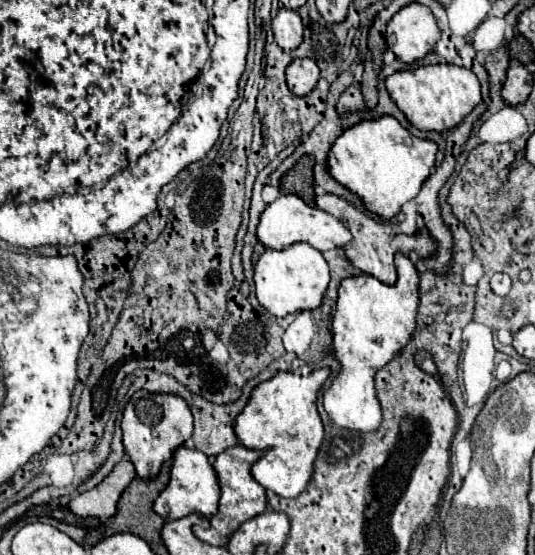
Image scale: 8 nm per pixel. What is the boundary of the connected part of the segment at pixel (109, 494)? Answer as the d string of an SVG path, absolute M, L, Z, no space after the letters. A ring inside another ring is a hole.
M126 459L114 465L112 473L96 485L96 489L88 489L84 493L78 493L70 499L70 509L78 517L112 517L116 513L116 503L122 491L128 487L128 483L136 477L134 465Z

